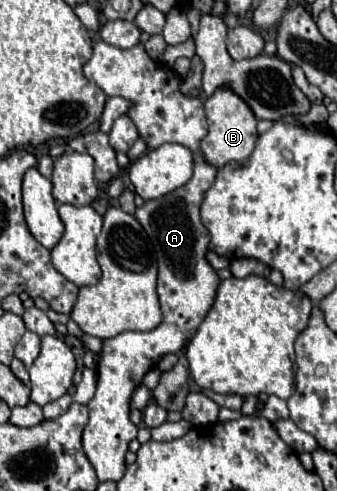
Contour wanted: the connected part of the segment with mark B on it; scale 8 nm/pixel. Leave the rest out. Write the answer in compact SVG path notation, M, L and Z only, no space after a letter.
M224 85L206 99L204 109L206 109L206 117L208 117L208 135L200 143L200 153L204 155L204 159L218 169L230 161L244 163L248 159L248 155L254 151L256 137L258 137L258 133L256 133L258 119L252 113L250 105L240 95L236 95L230 87Z

